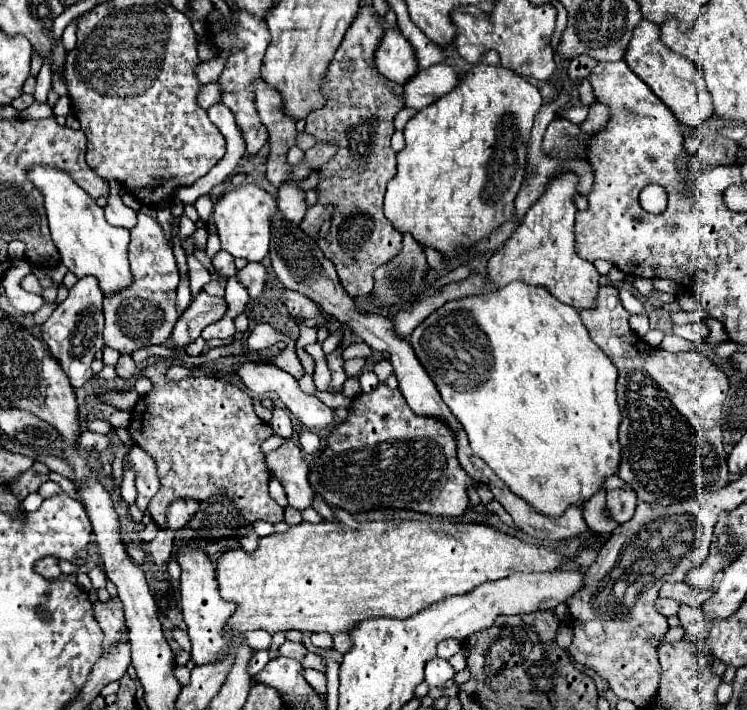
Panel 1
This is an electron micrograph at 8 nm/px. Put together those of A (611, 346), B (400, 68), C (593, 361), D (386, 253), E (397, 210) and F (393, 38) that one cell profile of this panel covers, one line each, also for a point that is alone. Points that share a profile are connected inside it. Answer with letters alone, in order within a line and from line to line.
A
B F
C
D
E

